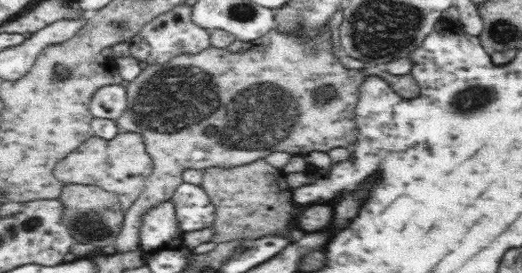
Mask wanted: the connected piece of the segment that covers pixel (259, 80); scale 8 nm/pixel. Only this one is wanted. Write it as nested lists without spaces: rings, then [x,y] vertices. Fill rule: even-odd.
[[[330,27],[324,29],[324,37],[316,37],[316,41],[304,41],[304,37],[298,39],[294,35],[276,33],[274,29],[264,37],[246,42],[236,54],[214,47],[196,55],[181,54],[162,65],[147,66],[139,77],[128,83],[127,108],[117,119],[117,126],[120,132],[136,132],[144,138],[153,170],[145,177],[135,203],[124,211],[122,228],[112,243],[116,253],[140,250],[144,214],[171,199],[187,169],[216,166],[230,169],[264,159],[274,151],[303,157],[316,149],[330,151],[334,147],[352,145],[358,137],[354,119],[358,90],[368,75],[381,78],[401,98],[412,99],[421,93],[410,73],[392,75],[381,64],[366,65],[362,69],[338,65],[336,59],[332,61],[330,39]],[[316,67],[330,67],[334,71],[314,71]]]

